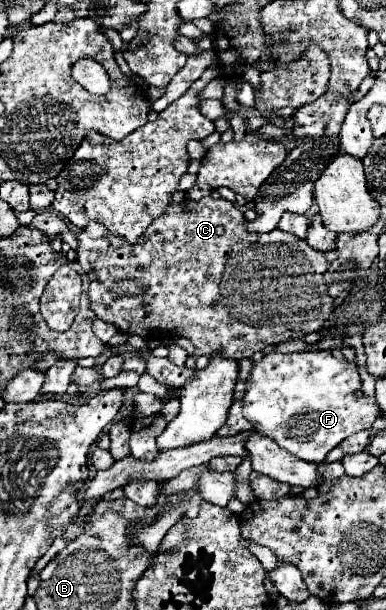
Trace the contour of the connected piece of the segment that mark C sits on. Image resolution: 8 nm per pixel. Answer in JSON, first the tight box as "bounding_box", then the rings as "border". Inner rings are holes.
{"bounding_box":[77,196,333,360],"border":[[[205,196],[201,200],[189,200],[185,198],[183,202],[171,202],[167,206],[167,210],[157,218],[153,220],[153,224],[147,228],[147,232],[141,236],[141,244],[135,244],[131,246],[125,238],[117,238],[113,236],[107,228],[103,228],[103,224],[89,224],[83,232],[79,232],[77,240],[79,240],[79,246],[77,246],[77,262],[81,264],[81,268],[85,270],[85,274],[89,276],[89,306],[91,310],[97,314],[97,318],[101,318],[103,322],[109,322],[109,324],[115,324],[119,332],[123,334],[137,334],[141,338],[147,338],[149,340],[149,334],[157,336],[157,338],[189,338],[195,346],[195,356],[211,356],[215,350],[223,352],[225,356],[229,358],[235,358],[235,360],[241,360],[241,358],[249,358],[253,356],[255,352],[261,352],[263,348],[267,346],[275,346],[275,344],[281,344],[281,342],[287,342],[291,338],[303,338],[305,334],[309,332],[317,332],[319,328],[323,328],[331,316],[331,310],[333,310],[333,298],[327,294],[327,282],[323,278],[325,270],[329,268],[329,262],[325,260],[323,252],[319,250],[313,250],[305,240],[297,238],[297,236],[291,236],[291,234],[285,234],[287,240],[267,240],[269,236],[279,236],[279,228],[273,230],[271,234],[251,234],[245,230],[245,224],[243,224],[243,218],[241,218],[241,212],[231,204],[227,202],[225,198],[211,198],[211,196]],[[259,272],[267,272],[267,278],[261,278]],[[129,276],[135,276],[135,280],[143,280],[145,284],[149,284],[149,290],[145,292],[145,296],[125,296],[125,298],[115,298],[109,294],[109,288],[113,282],[117,280],[125,280]]]}

